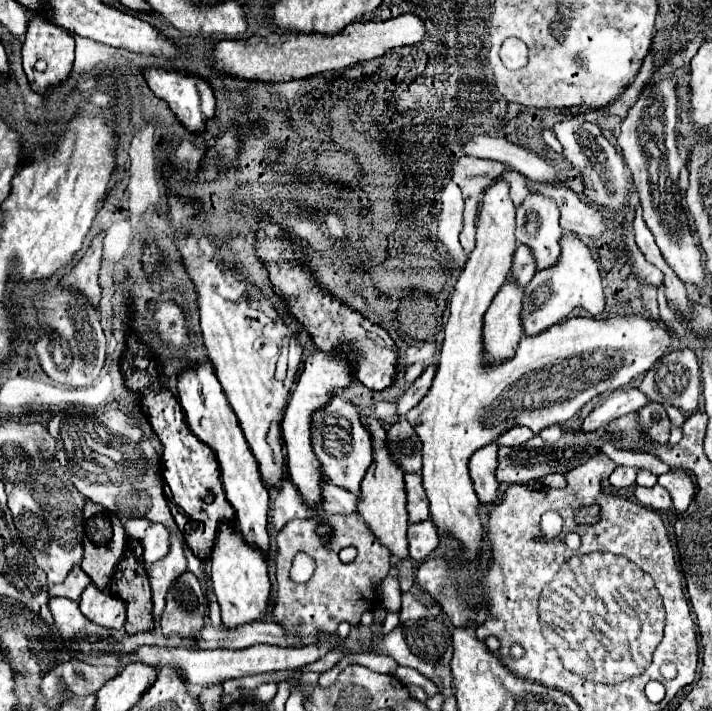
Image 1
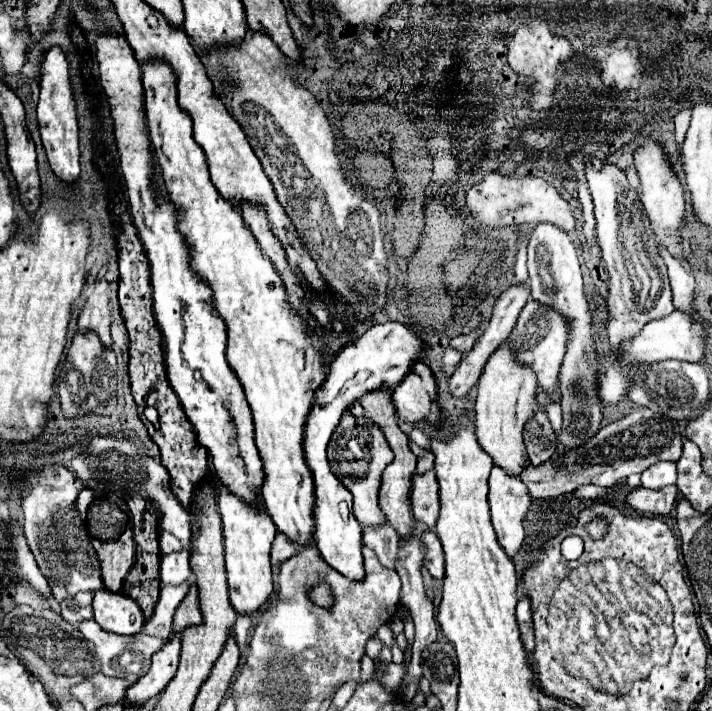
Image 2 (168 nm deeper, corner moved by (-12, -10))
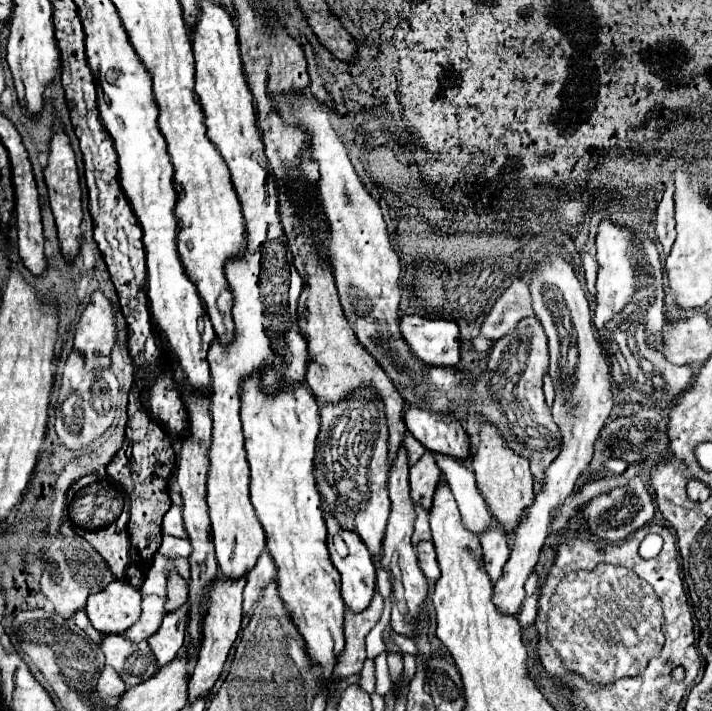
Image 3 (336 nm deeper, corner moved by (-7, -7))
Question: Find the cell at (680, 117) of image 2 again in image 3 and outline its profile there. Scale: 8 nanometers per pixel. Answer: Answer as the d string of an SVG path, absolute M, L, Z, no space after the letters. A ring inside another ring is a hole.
M672 175L671 181L664 192L661 203L659 203L659 209L657 209L657 239L659 239L659 243L663 245L665 257L669 255L671 245L673 245L673 241L675 241L676 238L674 193L674 175Z

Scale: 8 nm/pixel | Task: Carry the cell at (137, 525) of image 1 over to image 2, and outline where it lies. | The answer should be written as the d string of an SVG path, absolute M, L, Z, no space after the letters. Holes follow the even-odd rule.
M160 532L158 536L158 542L160 542L160 550L162 554L168 554L168 552L176 552L176 550L182 550L182 544L170 534L170 532Z

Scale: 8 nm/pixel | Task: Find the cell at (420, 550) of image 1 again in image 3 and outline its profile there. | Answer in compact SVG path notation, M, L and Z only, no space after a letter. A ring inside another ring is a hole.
M419 541L417 543L417 557L419 557L419 565L421 565L423 573L427 575L427 579L437 581L439 579L439 565L437 565L437 555L435 555L433 543Z

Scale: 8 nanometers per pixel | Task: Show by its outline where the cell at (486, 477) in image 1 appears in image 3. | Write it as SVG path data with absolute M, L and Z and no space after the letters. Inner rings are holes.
M493 519L489 529L479 539L481 539L481 547L483 547L483 569L487 571L491 581L497 583L497 579L501 577L503 567L505 567L505 563L509 559L507 535L497 525L497 521Z

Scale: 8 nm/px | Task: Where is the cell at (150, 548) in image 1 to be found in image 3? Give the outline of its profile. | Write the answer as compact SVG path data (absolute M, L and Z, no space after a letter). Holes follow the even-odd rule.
M161 553L155 555L155 561L147 573L147 579L143 581L143 587L139 589L141 595L159 595L159 597L165 597L167 595L167 573L169 571L177 571L181 573L183 579L189 579L189 561L187 559L169 559Z

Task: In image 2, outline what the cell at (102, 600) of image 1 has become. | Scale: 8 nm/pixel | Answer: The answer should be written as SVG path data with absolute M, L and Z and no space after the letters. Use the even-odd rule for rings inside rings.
M96 590L92 608L94 608L94 620L106 632L138 634L140 628L144 626L144 614L140 606L124 594Z

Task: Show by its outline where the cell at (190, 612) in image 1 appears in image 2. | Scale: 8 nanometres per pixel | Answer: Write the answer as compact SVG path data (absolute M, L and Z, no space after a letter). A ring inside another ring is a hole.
M192 582L190 592L180 602L174 614L174 632L184 632L186 628L200 624L200 620L202 620L202 612L200 612L200 602L198 602L198 588Z

